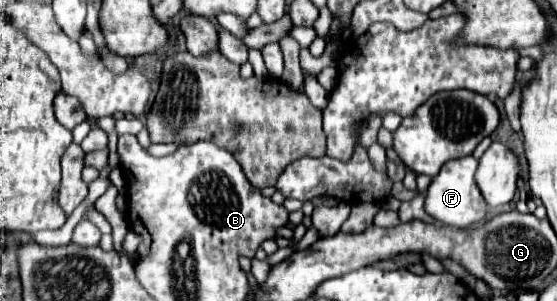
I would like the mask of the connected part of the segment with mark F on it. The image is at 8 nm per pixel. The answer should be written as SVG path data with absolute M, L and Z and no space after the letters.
M473 155L461 157L455 161L447 161L439 175L431 181L427 195L425 195L425 211L439 223L447 223L457 229L467 229L471 225L481 223L487 217L487 203L481 197L481 191L475 183L475 169L477 169L477 159Z

